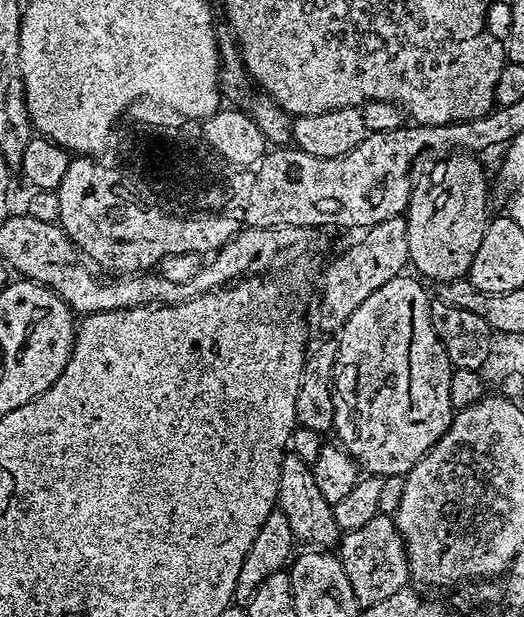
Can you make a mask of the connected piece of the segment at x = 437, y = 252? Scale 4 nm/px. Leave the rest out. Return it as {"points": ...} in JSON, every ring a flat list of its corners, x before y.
{"points":[[448,154,437,160,440,161,421,180,419,177,415,181,412,196,408,199,408,258,421,277,429,276,435,282,463,280,470,270,470,262,474,262,474,254,478,254,478,245,482,243,482,234,490,219,488,176,476,161,479,159,472,154]]}

